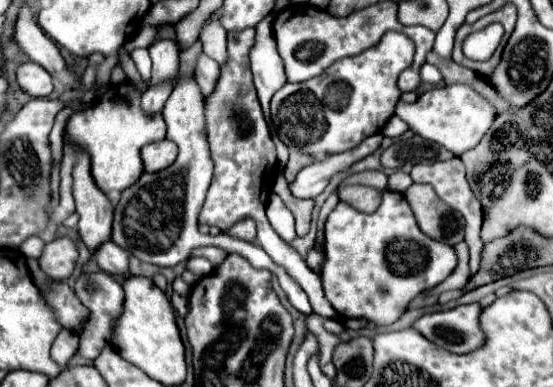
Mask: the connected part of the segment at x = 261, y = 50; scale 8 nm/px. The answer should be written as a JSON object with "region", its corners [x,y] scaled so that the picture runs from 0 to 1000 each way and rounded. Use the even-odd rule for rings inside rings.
{"region":[[[483,41],[472,62],[465,62],[465,109],[454,124],[454,181],[458,181],[458,209],[476,295],[492,328],[490,248],[519,212],[512,155],[497,124],[494,41]]]}

